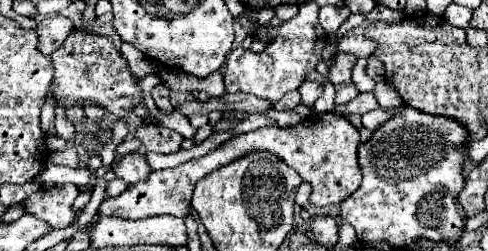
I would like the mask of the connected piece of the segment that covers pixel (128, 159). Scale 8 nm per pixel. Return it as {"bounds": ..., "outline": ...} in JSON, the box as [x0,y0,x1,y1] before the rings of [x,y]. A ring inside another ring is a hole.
{"bounds":[112,153,152,185],"outline":[[[128,153],[118,165],[112,167],[116,171],[116,177],[124,179],[128,185],[132,185],[134,181],[142,181],[144,177],[148,177],[148,173],[152,171],[148,165],[146,165],[146,159],[144,155],[138,155],[138,153]]]}

